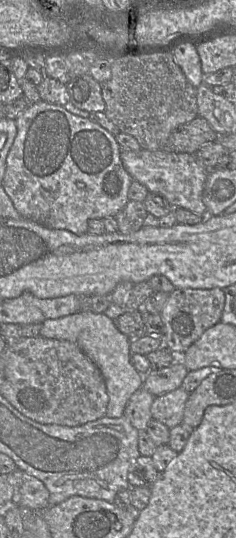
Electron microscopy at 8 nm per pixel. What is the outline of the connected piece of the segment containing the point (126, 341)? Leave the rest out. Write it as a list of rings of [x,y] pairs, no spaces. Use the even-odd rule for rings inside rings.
[[[78,311],[57,319],[47,319],[41,324],[40,336],[67,340],[77,345],[94,362],[104,377],[109,396],[106,416],[123,416],[131,395],[143,385],[144,376],[131,364],[131,340],[117,328],[114,320],[105,313]]]

